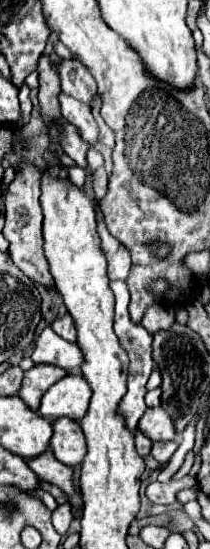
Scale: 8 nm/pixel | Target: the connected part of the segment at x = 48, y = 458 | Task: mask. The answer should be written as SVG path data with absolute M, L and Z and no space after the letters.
M48 449L46 453L40 453L32 459L28 459L28 467L42 479L42 481L48 481L52 485L58 485L68 497L70 497L70 503L72 503L72 511L76 513L78 507L82 505L82 499L74 493L74 487L72 487L72 467L60 463L52 451Z

